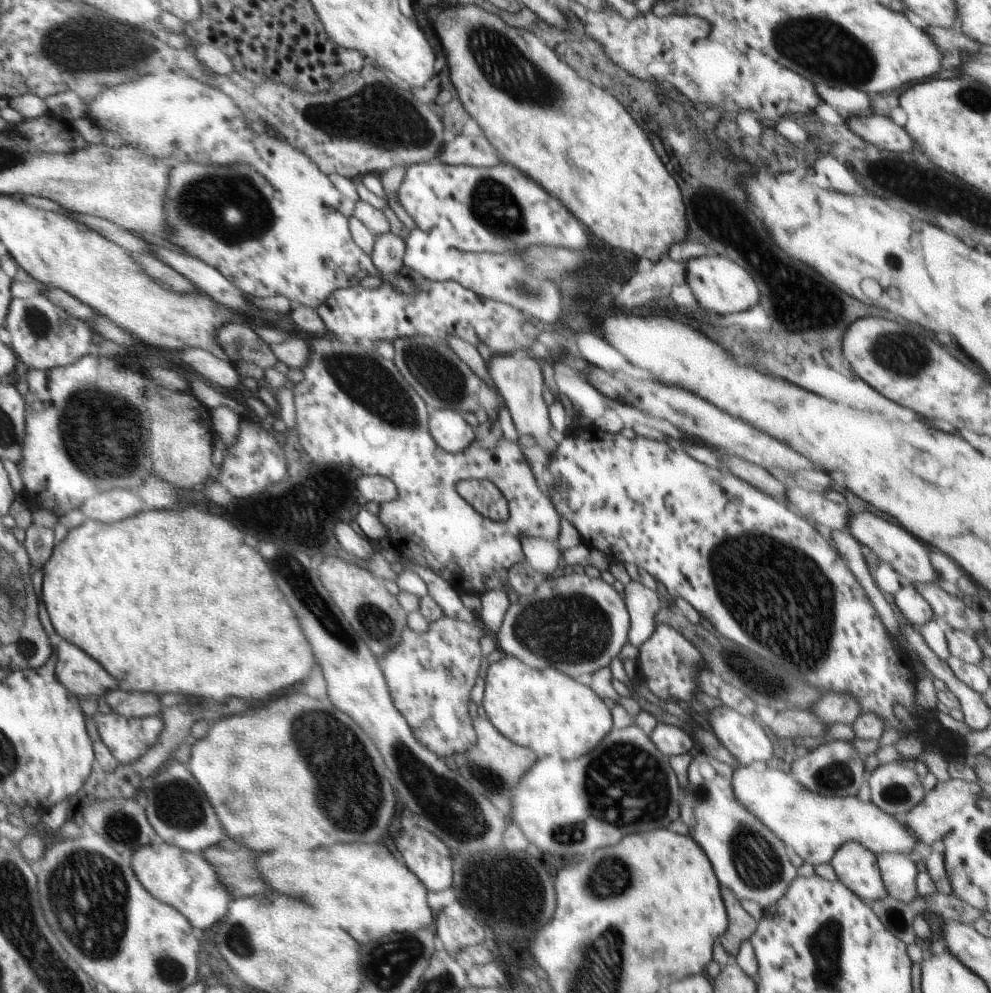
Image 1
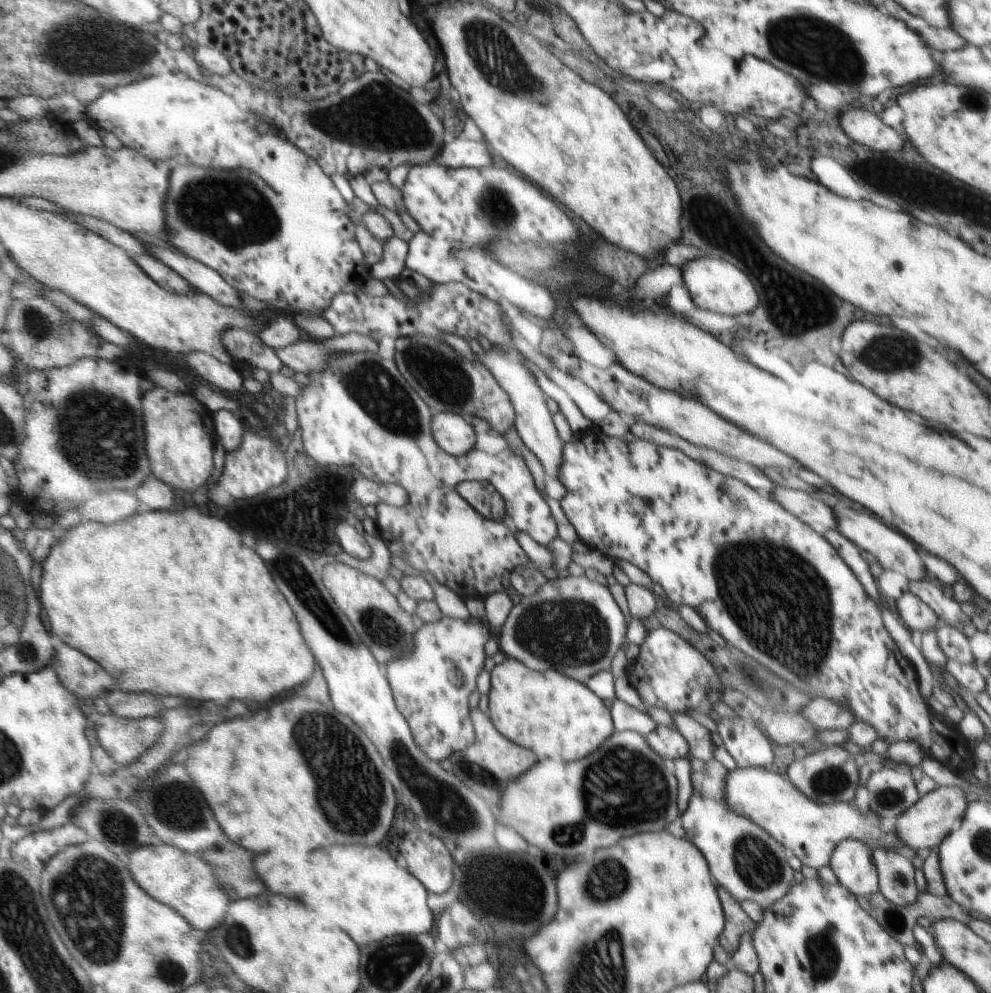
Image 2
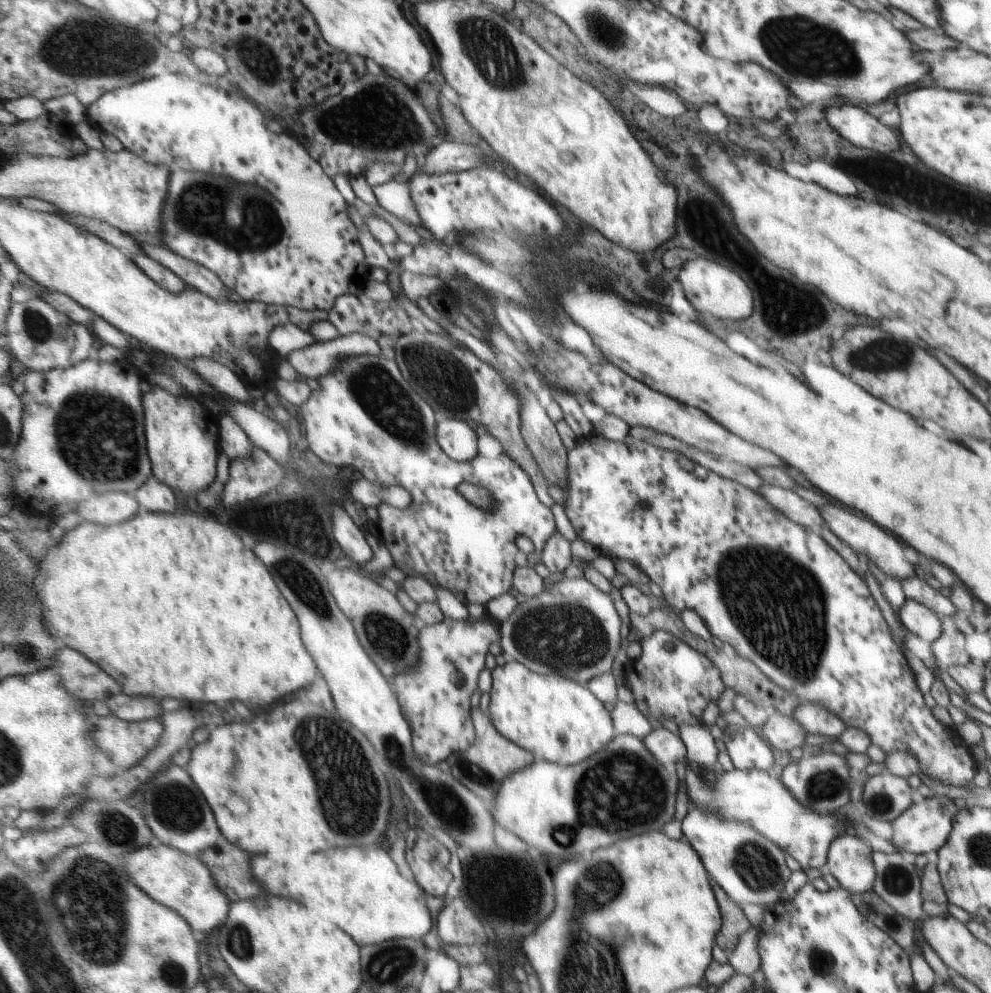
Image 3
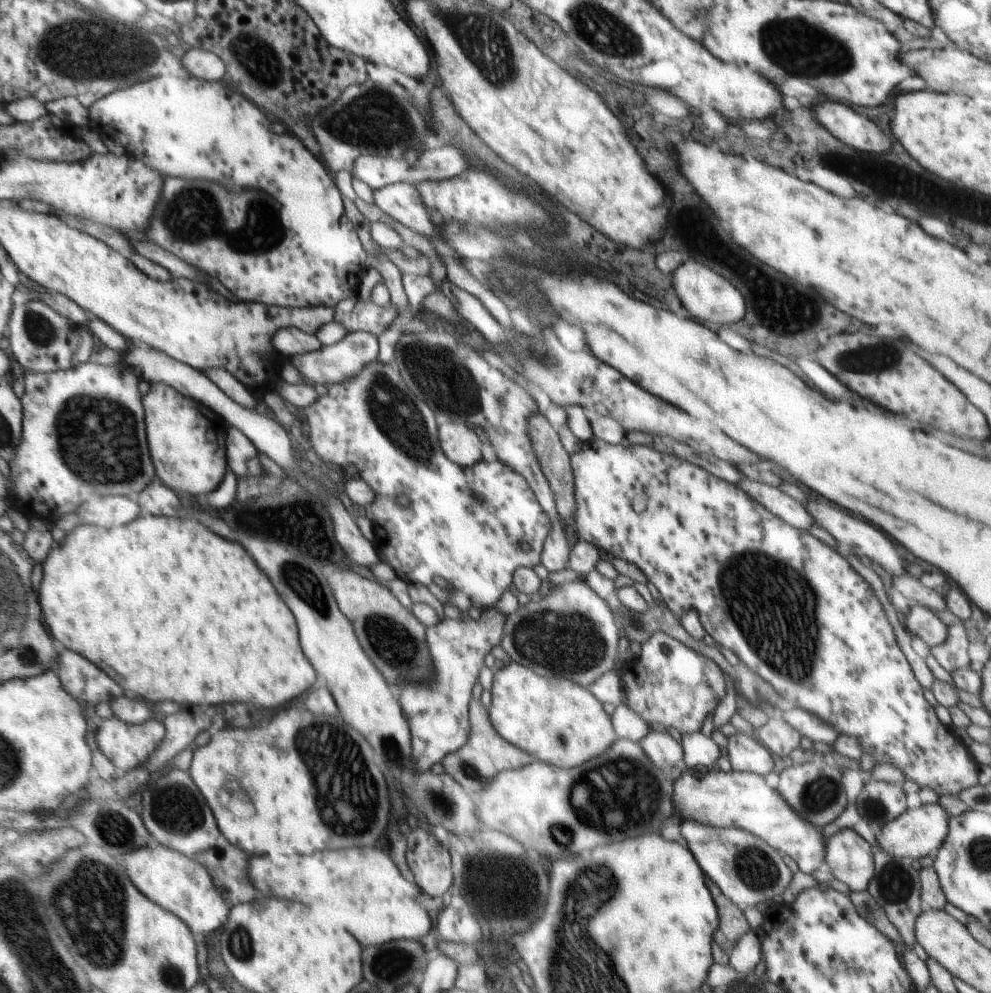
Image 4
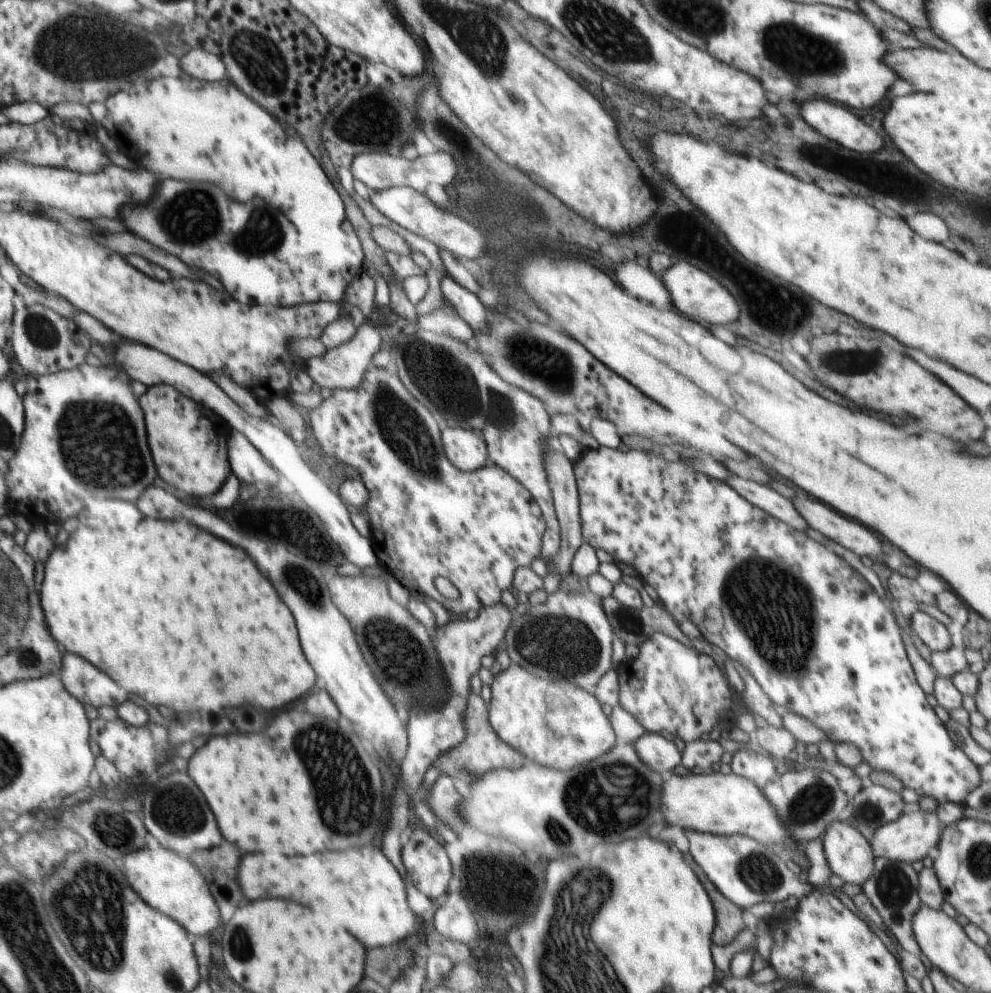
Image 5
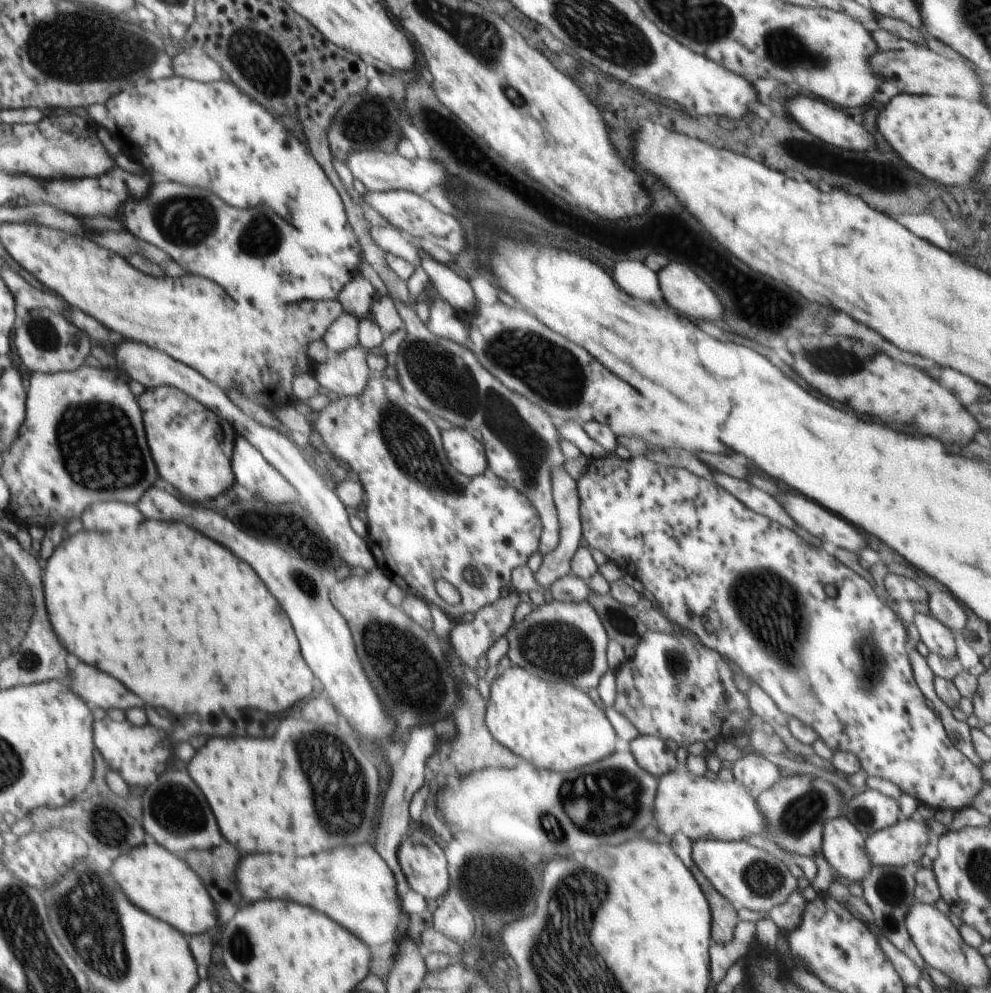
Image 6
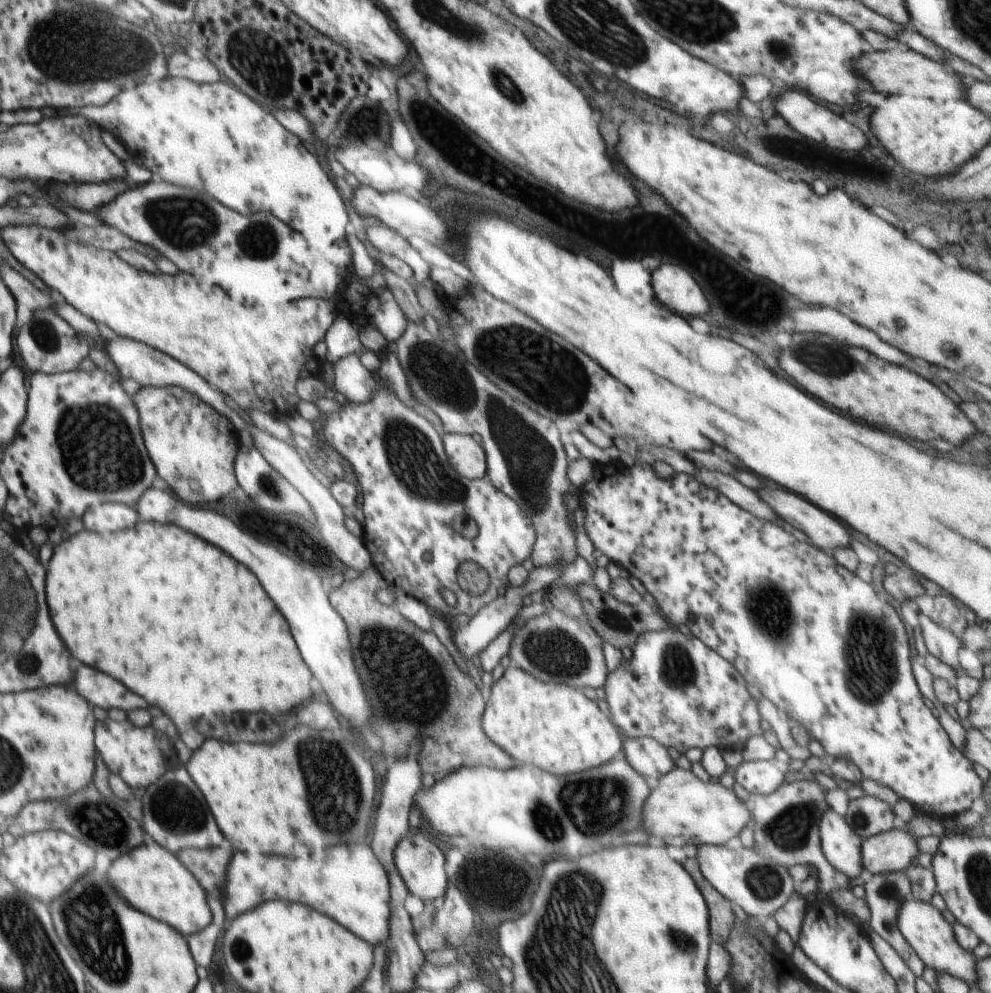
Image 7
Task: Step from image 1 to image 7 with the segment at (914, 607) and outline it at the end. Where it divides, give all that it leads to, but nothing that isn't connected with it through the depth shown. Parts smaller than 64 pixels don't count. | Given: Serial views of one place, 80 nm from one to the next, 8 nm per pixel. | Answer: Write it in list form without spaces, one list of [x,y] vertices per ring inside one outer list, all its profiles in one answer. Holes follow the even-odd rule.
[[[920,614],[919,623],[928,652],[958,674],[962,670],[959,661],[959,652],[963,648],[961,639],[926,615]]]

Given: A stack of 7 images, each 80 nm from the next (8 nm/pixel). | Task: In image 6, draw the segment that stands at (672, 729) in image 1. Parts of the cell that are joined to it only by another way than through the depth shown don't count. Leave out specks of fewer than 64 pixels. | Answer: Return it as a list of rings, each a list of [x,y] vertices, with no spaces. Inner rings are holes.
[[[639,734],[627,746],[635,763],[657,779],[679,766],[675,753],[660,737]]]

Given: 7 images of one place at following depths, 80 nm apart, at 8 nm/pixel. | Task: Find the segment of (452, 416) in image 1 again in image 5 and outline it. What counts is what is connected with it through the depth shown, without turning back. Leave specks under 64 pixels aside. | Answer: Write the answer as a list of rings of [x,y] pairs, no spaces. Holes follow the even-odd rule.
[[[444,428],[441,441],[448,460],[462,472],[472,472],[486,464],[487,444],[473,429]]]

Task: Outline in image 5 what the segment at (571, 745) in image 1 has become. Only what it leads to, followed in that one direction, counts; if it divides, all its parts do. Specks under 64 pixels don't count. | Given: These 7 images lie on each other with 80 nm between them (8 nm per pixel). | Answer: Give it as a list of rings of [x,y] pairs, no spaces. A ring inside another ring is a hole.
[[[512,663],[494,676],[488,721],[498,738],[536,765],[568,771],[586,765],[617,742],[609,717],[592,693],[572,682],[543,680]]]

